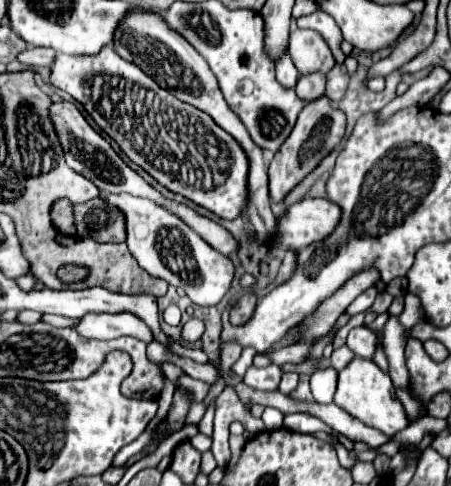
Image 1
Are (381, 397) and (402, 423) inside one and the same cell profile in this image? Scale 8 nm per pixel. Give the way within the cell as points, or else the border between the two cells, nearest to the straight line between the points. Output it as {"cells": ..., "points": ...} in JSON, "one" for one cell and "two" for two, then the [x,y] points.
{"cells":"one","points":[[382,416]]}

